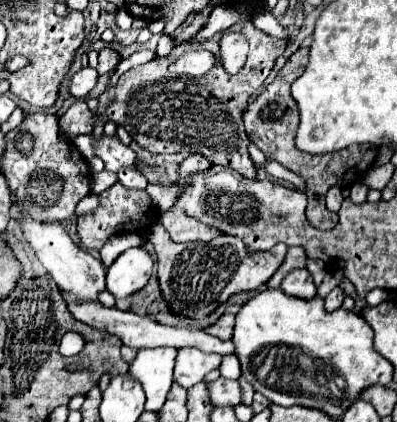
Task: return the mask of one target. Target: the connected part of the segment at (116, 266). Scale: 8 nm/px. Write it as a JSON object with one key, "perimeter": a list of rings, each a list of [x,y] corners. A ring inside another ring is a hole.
{"perimeter":[[[143,246],[125,250],[107,270],[107,290],[115,298],[141,290],[149,282],[153,266],[153,258]]]}

